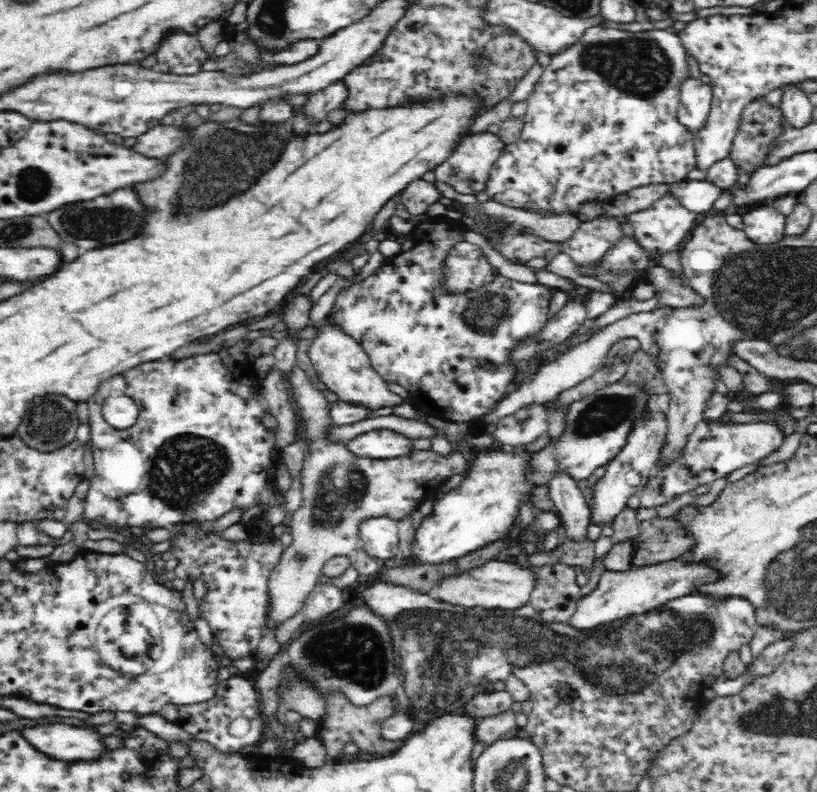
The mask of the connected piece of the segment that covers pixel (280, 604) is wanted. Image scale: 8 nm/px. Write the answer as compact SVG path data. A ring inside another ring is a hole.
M295 367L294 373L287 379L291 398L297 405L301 416L301 437L308 441L308 450L302 466L302 493L304 500L301 506L288 516L288 532L292 535L292 544L284 547L278 564L270 571L267 580L267 611L263 630L276 630L280 624L303 611L309 592L313 590L318 578L323 574L324 563L333 556L351 557L359 547L359 524L366 517L388 516L397 521L408 518L421 502L433 494L438 486L449 477L464 475L468 470L468 458L453 448L447 455L432 450L411 449L402 456L389 459L364 459L352 454L345 442L333 444L325 440L325 432L333 427L330 422L328 400L302 369Z

